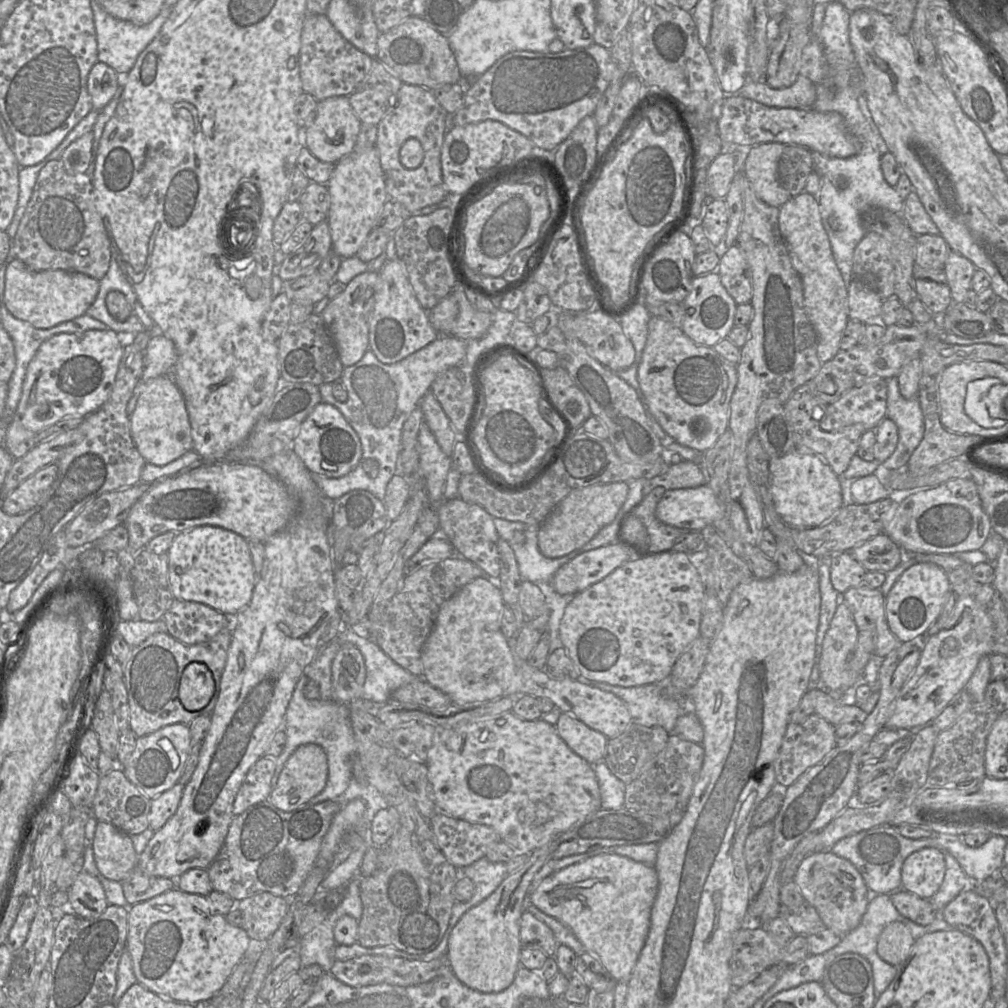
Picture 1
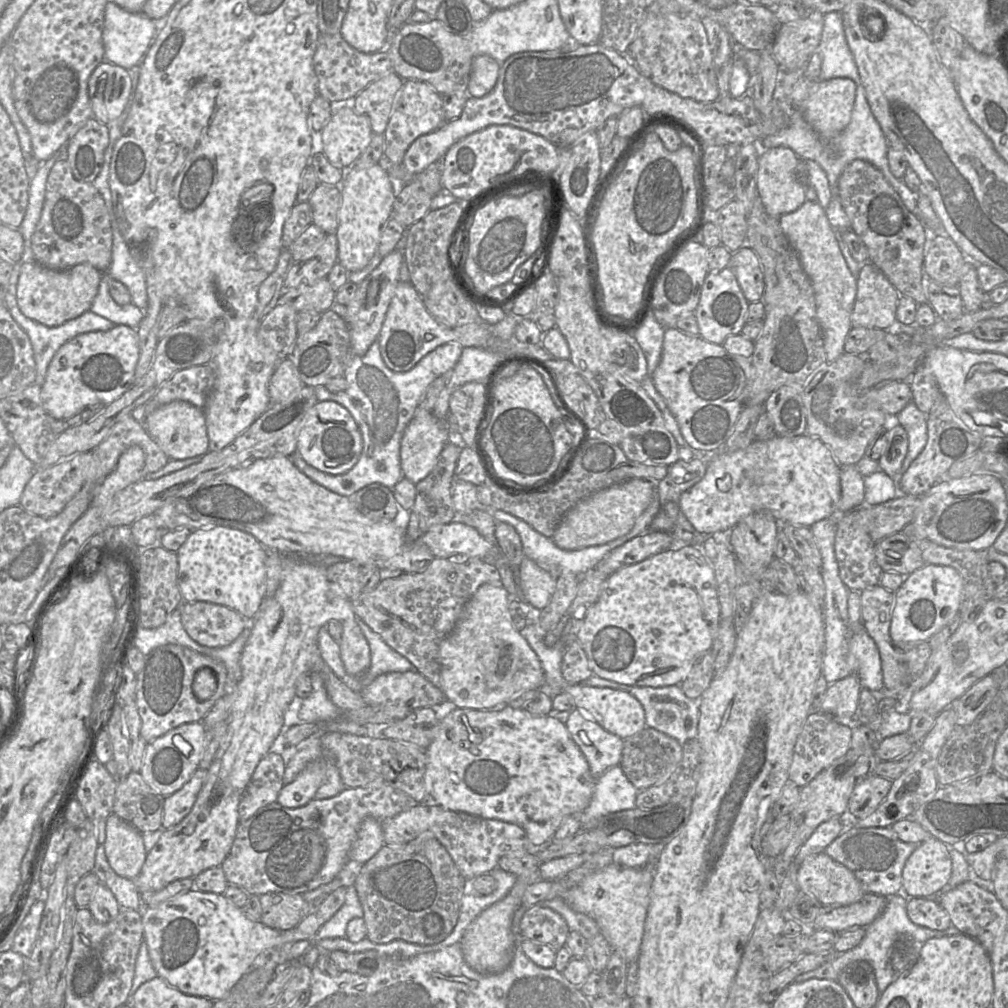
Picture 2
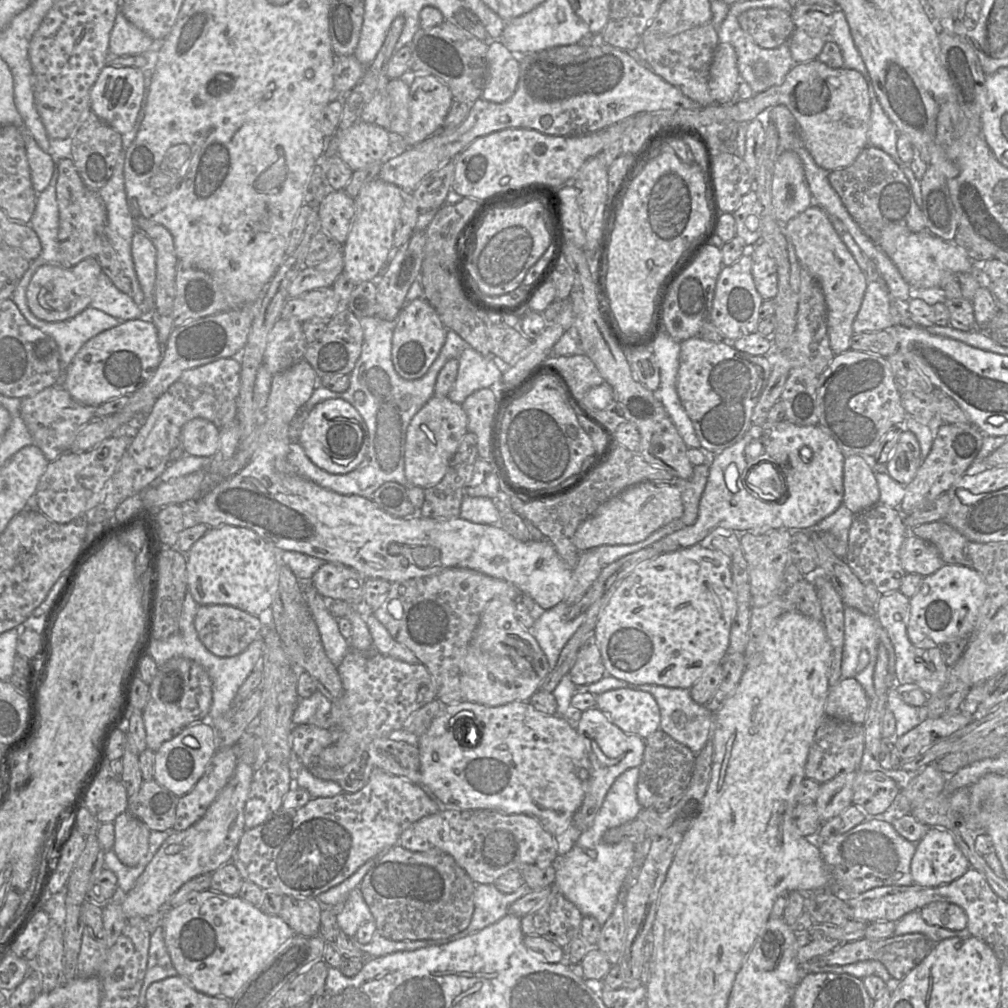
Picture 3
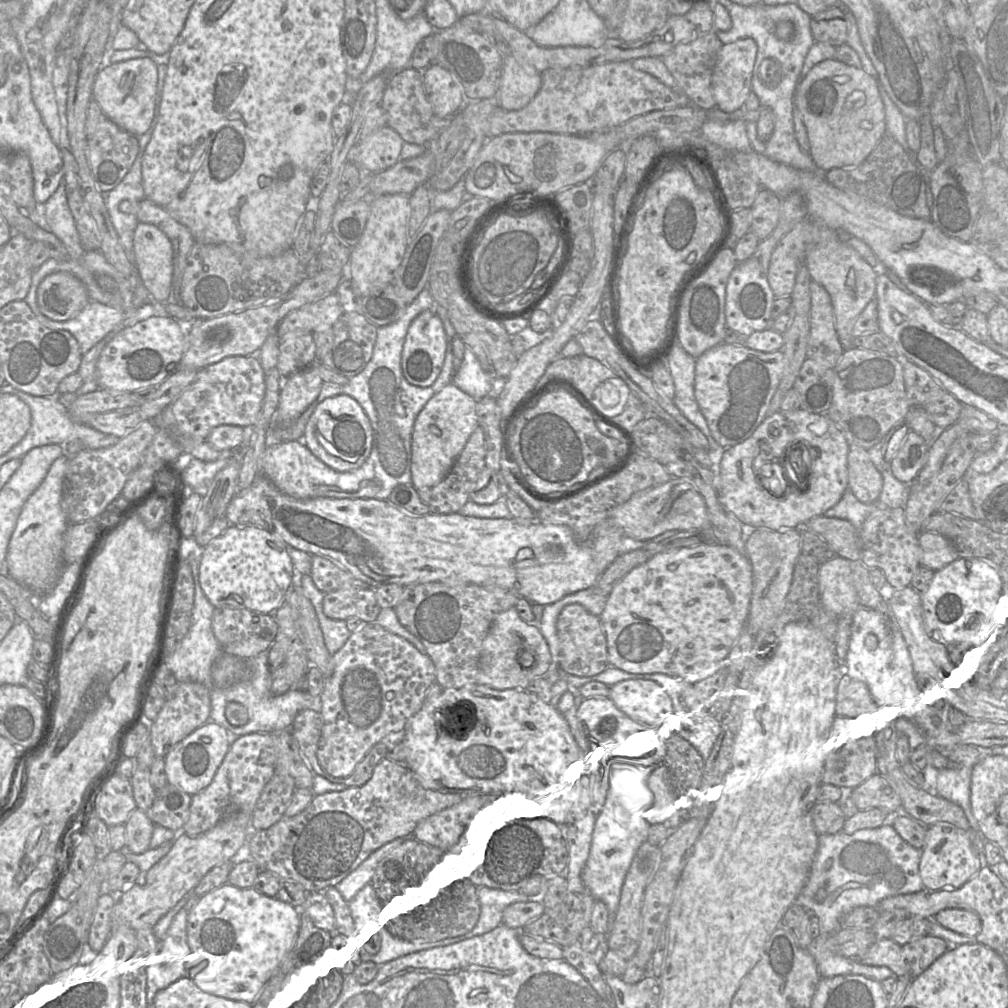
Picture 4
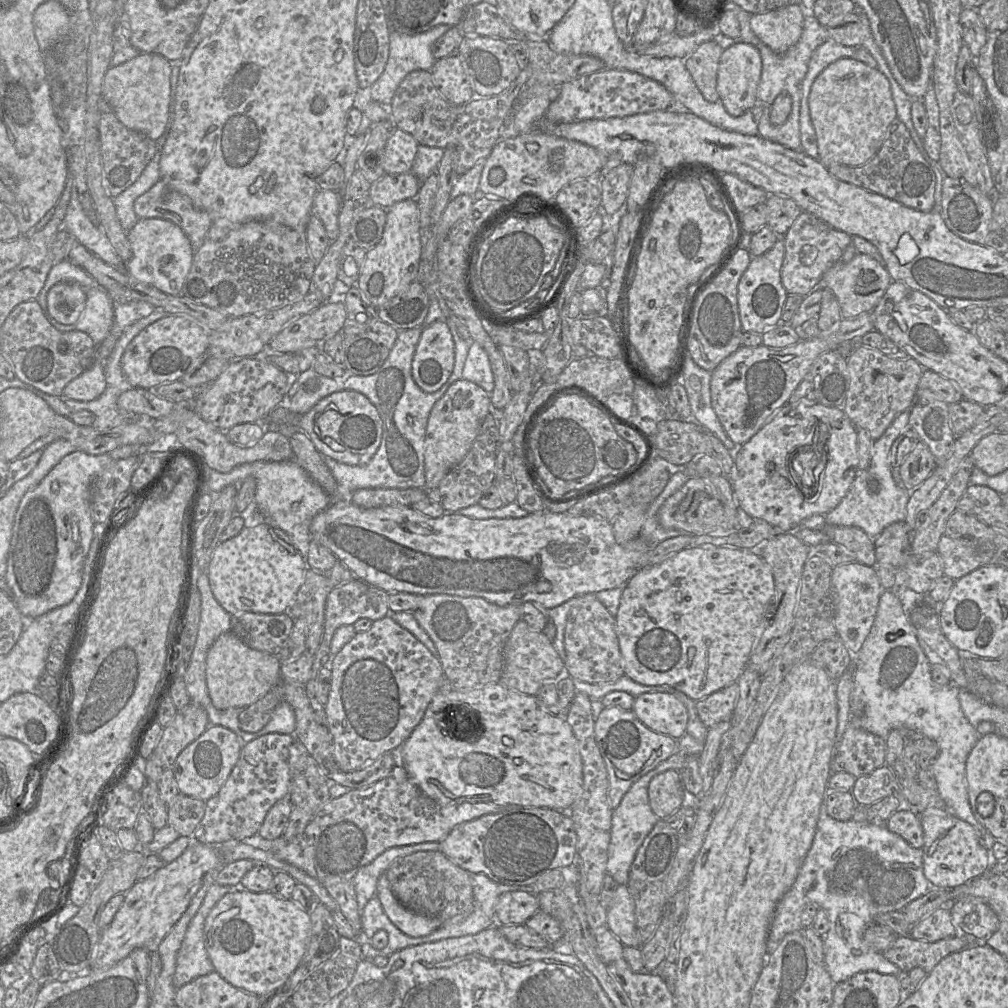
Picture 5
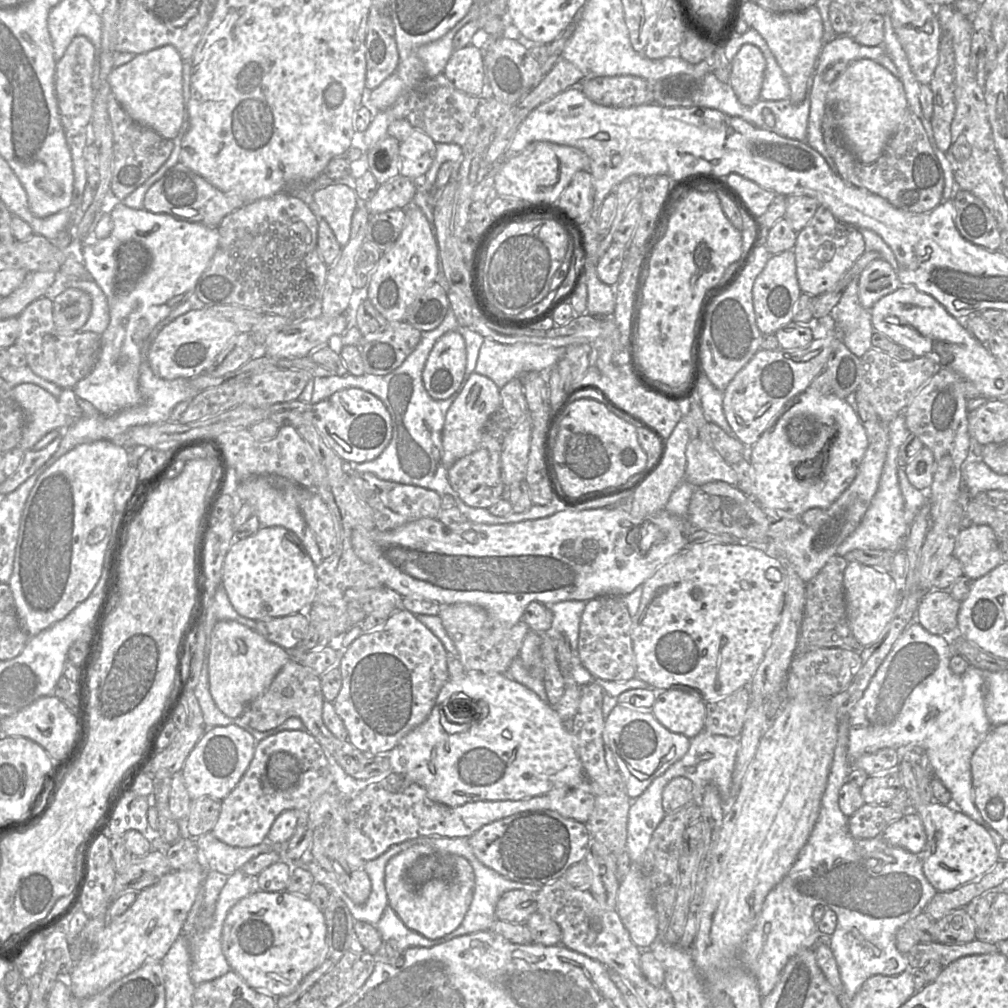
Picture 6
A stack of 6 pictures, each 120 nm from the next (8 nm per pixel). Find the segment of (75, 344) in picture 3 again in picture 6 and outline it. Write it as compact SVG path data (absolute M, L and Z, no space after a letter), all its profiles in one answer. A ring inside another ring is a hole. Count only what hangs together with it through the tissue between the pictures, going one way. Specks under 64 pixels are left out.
M92 279L69 280L67 288L77 288L91 298L91 312L85 324L77 332L95 332L102 335L110 320L110 310L104 292Z

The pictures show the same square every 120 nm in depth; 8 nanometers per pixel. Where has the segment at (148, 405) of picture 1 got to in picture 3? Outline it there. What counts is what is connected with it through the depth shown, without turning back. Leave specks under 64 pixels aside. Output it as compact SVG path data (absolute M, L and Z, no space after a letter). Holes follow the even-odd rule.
M193 418L181 430L181 446L185 454L213 457L220 441L220 428L205 418Z

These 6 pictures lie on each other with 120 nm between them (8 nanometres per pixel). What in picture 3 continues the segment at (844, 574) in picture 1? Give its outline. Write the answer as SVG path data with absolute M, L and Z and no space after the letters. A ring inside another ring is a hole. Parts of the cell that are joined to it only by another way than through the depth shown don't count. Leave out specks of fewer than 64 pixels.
M876 504L857 514L848 534L845 560L858 579L864 584L873 584L880 594L899 591L901 581L907 574L900 558L900 547L909 529L903 521L903 513L897 508Z

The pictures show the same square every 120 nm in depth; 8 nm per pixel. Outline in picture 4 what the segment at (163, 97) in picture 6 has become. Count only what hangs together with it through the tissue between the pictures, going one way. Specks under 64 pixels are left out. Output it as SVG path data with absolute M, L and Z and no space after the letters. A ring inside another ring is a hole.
M149 57L129 59L101 68L92 89L92 98L106 116L121 129L139 137L155 126L157 116L157 64Z

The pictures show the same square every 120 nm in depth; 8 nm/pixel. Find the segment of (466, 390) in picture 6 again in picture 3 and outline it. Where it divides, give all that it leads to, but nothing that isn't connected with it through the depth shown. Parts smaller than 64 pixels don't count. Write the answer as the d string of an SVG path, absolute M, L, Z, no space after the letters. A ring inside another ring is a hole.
M433 395L412 417L407 428L404 464L408 484L423 489L437 484L467 431L468 417L462 405L447 395Z

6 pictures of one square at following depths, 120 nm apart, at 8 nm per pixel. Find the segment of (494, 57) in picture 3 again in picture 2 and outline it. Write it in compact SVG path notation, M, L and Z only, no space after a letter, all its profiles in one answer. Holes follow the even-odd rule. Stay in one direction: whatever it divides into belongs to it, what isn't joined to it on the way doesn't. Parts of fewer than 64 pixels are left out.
M489 55L475 56L468 83L468 96L477 98L488 94L496 84L500 63Z

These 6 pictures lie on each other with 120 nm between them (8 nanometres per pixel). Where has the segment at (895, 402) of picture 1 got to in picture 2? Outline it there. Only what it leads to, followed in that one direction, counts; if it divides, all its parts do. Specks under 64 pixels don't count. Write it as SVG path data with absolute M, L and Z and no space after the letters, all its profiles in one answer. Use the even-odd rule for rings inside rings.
M910 402L896 414L896 420L907 432L909 442L901 467L901 474L903 474L926 445L927 415Z

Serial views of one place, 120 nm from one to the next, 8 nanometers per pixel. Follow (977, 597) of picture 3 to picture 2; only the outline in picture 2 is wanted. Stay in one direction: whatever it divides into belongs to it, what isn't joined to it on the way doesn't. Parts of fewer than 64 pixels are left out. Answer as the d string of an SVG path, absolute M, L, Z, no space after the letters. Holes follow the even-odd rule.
M925 564L907 575L895 591L895 606L890 624L890 636L894 641L914 642L928 639L950 624L960 612L963 591L960 573L943 565Z

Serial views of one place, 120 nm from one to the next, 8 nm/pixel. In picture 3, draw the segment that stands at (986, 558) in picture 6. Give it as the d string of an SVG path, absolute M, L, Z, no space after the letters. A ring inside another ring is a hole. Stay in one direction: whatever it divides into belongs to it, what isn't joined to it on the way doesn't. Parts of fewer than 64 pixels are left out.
M908 533L900 547L899 558L906 573L923 577L936 572L945 564L932 543L911 533Z

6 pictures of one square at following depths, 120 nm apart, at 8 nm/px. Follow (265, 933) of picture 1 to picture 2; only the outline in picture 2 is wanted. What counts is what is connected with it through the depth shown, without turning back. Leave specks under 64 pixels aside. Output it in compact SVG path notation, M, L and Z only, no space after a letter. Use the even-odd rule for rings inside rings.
M267 893L259 899L259 922L272 929L292 929L311 912L309 903L300 894Z

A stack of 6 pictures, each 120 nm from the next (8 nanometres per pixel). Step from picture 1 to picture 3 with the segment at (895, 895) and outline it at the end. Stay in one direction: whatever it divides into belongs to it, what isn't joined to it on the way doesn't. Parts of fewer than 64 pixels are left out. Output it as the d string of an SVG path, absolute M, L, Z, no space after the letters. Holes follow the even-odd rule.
M933 902L920 909L922 918L932 926L959 931L967 928L968 918L958 905L947 902Z

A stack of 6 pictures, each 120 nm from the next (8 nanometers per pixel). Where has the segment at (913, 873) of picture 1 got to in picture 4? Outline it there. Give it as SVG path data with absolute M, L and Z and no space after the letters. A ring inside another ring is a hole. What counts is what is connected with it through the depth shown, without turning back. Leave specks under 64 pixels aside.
M937 822L926 827L919 863L919 874L925 888L929 890L959 888L975 876L981 867L979 854L968 832L947 822Z

